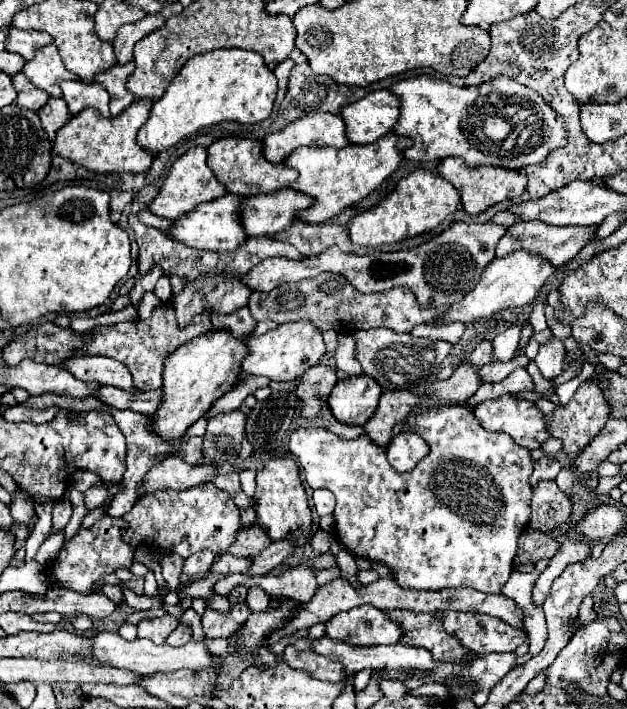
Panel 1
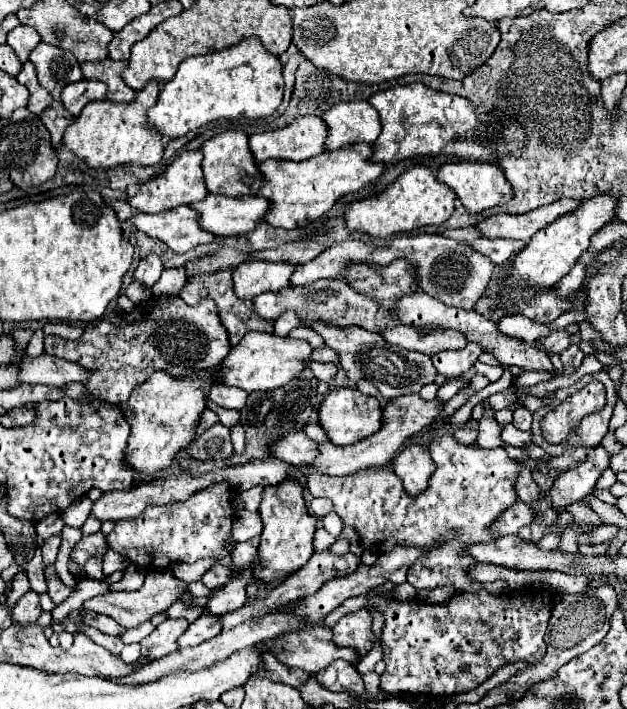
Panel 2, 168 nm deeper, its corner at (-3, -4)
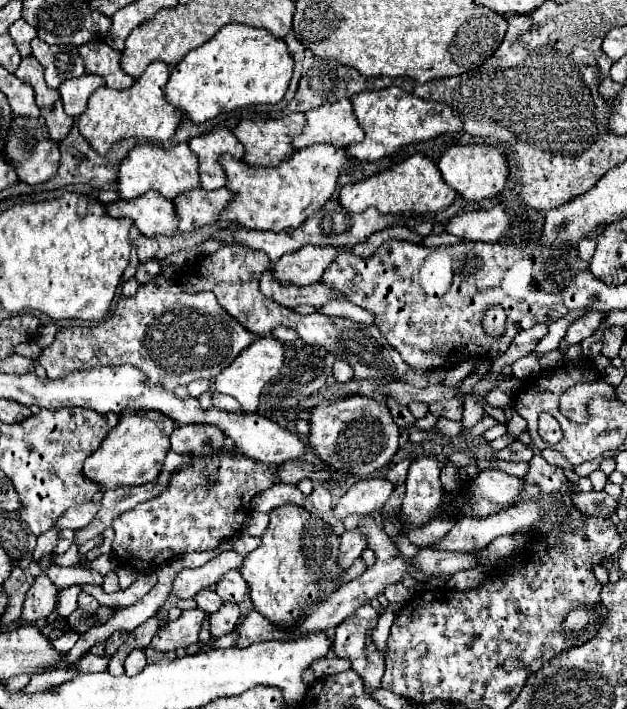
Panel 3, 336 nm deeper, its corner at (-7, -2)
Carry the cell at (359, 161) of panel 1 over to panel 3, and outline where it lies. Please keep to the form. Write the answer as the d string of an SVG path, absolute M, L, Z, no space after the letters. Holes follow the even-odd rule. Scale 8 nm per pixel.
M318 145L298 149L290 161L278 167L256 167L232 157L222 157L222 167L228 175L228 189L236 193L230 209L222 213L222 221L236 221L240 225L250 223L246 229L284 231L300 227L312 213L316 213L334 193L338 175L352 167L352 157L344 147Z

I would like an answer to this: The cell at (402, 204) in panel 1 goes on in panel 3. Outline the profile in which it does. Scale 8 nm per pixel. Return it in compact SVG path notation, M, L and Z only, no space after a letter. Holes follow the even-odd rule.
M412 155L410 159L402 161L400 165L374 175L366 181L346 185L340 191L340 203L350 209L352 213L360 213L368 207L376 207L384 215L420 215L420 217L434 217L436 213L448 209L456 199L454 189L450 189L444 181L442 175L438 173L438 167L426 159L424 155Z

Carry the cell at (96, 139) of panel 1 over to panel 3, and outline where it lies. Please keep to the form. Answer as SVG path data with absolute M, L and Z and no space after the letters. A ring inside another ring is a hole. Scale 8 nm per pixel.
M150 63L148 69L136 79L136 83L130 89L116 91L110 87L102 87L94 91L88 99L88 109L78 117L78 131L80 135L94 145L94 151L100 155L106 155L118 141L128 137L138 137L150 143L164 143L172 139L176 133L176 127L180 125L178 113L166 105L164 99L164 85L170 77L170 67L166 63Z

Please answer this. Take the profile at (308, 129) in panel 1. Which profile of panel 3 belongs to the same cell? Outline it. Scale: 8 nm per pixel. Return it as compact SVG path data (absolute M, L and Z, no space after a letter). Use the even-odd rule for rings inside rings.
M292 113L284 119L242 119L240 125L234 129L234 135L238 141L244 145L246 153L244 159L248 165L264 165L264 167L274 167L280 165L282 161L290 159L294 155L294 145L292 141L306 129L306 115L304 113Z

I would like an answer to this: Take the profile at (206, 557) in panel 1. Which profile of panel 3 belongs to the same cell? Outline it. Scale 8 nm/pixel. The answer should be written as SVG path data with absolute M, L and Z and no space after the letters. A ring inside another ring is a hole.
M228 571L216 585L216 593L224 601L240 603L246 597L246 591L248 591L248 583L242 579L240 571Z

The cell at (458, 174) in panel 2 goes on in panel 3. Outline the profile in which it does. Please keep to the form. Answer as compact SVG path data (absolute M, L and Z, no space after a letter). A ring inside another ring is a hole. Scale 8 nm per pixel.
M454 145L442 155L438 169L446 185L450 185L466 201L482 201L482 199L498 197L508 179L508 163L506 163L504 151L494 147L490 149L490 147L478 147L478 145L464 145L464 147Z

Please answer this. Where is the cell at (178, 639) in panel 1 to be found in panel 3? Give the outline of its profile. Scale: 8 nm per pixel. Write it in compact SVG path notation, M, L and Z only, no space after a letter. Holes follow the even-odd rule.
M222 603L222 609L218 609L218 613L214 613L214 615L210 615L212 637L216 639L216 637L230 633L238 625L238 617L240 617L240 609L236 603Z

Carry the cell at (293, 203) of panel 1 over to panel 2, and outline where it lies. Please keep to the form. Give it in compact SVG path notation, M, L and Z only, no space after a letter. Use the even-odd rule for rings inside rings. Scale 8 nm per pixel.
M208 193L206 199L188 207L198 211L198 219L202 219L202 227L206 227L206 231L228 237L252 231L268 211L268 201L254 195L228 197Z

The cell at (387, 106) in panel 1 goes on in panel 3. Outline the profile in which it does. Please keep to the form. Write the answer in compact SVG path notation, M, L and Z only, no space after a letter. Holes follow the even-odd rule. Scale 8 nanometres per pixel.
M340 99L338 103L310 109L306 113L306 119L308 119L308 125L302 137L294 139L296 149L320 145L320 143L348 147L364 139L364 129L356 121L350 99Z

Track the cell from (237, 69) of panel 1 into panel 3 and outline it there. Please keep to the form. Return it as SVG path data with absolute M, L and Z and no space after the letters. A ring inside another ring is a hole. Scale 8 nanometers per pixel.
M230 23L172 69L166 83L166 101L198 125L234 109L280 103L292 79L292 69L294 61L284 41L266 29Z

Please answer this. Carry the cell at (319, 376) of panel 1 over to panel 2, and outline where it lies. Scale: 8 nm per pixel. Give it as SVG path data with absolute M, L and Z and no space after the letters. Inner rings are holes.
M310 363L310 369L320 381L332 381L338 371L338 367L334 363Z

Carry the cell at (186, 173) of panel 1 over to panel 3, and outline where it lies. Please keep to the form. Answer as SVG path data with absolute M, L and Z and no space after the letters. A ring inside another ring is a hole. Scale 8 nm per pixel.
M144 143L144 145L132 149L120 165L118 191L120 191L120 197L126 201L132 201L148 191L158 191L162 197L172 201L176 195L186 193L196 187L200 187L198 157L194 153L190 153L188 143L180 143L172 149L162 149L162 147Z

